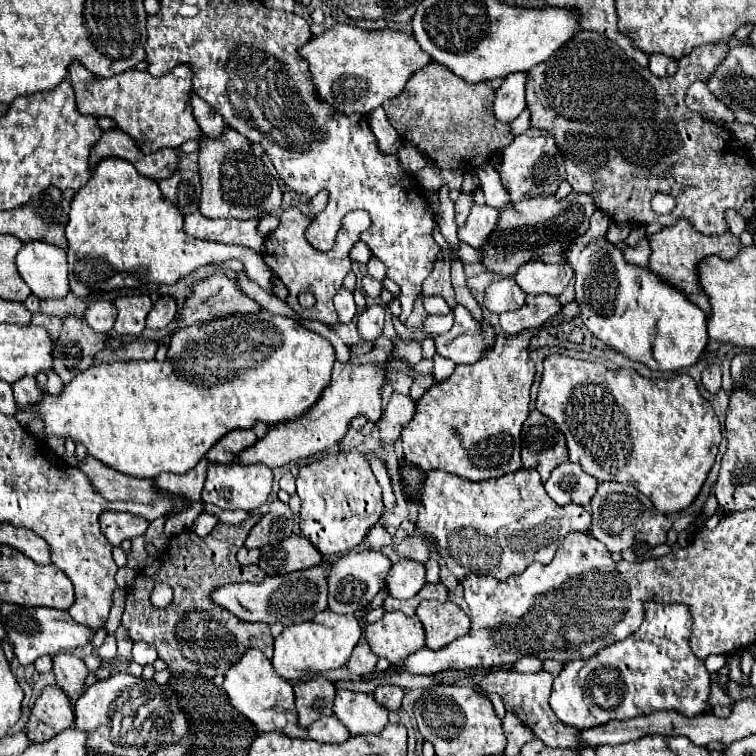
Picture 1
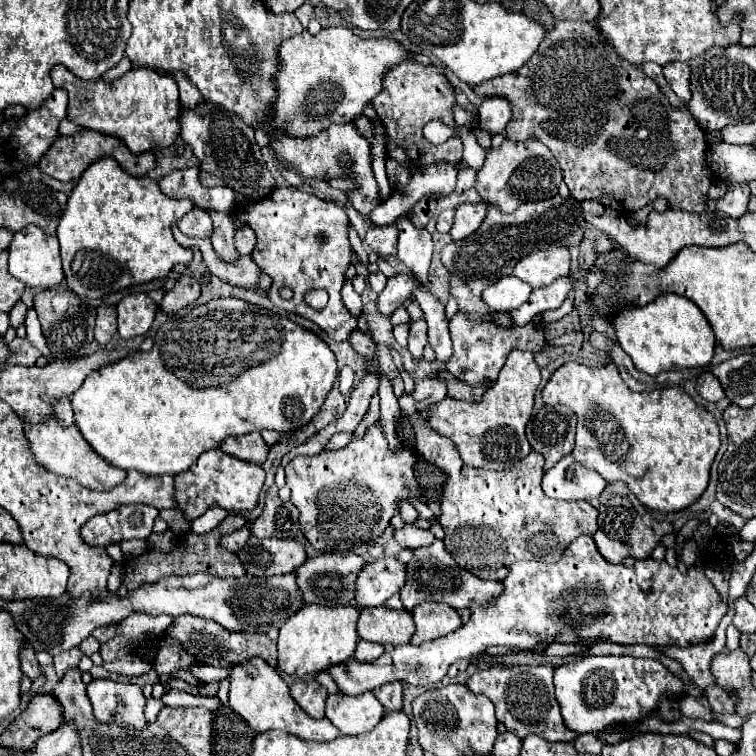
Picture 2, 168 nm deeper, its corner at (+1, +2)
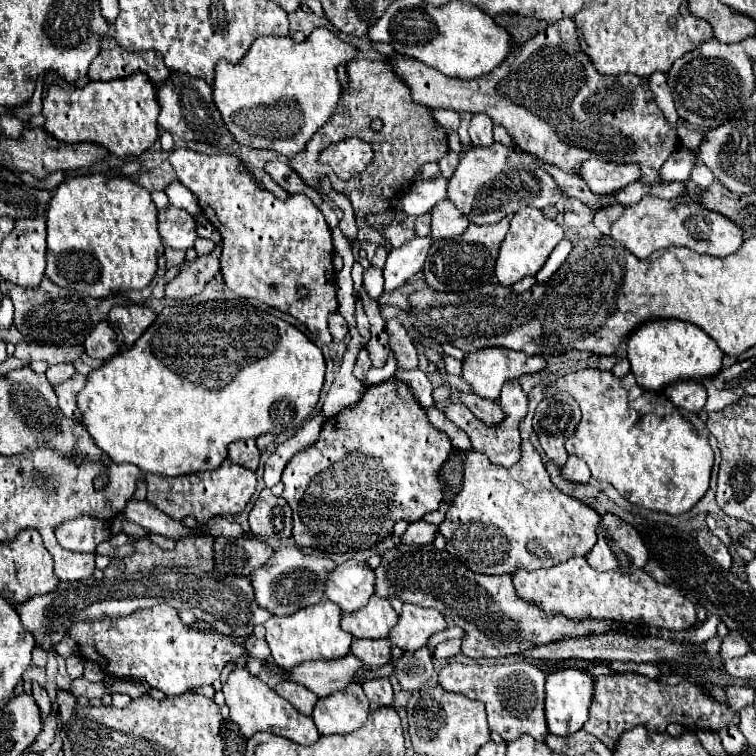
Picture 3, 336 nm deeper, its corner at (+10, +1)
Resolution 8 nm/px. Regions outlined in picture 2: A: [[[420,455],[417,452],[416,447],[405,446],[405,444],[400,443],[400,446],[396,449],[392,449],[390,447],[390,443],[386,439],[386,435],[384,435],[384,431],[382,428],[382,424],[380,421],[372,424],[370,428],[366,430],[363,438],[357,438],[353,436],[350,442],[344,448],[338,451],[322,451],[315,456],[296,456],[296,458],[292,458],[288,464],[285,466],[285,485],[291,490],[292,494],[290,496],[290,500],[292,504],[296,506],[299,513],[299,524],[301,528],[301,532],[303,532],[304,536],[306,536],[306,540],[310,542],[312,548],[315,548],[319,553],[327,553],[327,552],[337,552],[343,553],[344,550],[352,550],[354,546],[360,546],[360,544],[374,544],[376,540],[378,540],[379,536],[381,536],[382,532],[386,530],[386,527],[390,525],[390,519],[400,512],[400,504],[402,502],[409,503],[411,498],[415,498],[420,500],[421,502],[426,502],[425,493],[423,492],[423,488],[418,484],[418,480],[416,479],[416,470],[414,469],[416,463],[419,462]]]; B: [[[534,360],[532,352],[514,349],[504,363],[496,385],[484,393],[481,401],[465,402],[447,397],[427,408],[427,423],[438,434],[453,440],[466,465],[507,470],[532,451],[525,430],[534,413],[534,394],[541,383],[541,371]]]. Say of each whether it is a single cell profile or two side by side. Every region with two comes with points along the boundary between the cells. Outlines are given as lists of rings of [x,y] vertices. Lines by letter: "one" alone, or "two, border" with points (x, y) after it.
A: one
B: one

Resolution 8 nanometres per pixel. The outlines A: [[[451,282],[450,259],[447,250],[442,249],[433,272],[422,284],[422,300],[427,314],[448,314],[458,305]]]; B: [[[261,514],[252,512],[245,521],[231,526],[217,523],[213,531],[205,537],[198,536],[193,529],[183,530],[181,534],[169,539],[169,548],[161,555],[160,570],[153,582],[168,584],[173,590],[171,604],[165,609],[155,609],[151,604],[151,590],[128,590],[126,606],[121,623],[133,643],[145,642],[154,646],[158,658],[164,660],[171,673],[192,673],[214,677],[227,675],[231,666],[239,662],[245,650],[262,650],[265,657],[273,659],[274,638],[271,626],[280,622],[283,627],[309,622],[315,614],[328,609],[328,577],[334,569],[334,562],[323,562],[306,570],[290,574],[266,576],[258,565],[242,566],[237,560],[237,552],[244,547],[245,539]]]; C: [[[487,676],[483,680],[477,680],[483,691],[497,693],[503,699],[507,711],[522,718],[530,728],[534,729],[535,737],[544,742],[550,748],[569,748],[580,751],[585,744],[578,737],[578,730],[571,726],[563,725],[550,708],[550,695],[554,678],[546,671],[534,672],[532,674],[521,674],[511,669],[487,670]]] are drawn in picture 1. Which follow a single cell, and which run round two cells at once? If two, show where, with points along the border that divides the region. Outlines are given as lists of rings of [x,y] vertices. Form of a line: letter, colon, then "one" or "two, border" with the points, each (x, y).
A: two, border (422, 297), (434, 294), (440, 295), (452, 309)
B: two, border (266, 576), (258, 583), (226, 583), (211, 597), (236, 617), (270, 624)
C: one

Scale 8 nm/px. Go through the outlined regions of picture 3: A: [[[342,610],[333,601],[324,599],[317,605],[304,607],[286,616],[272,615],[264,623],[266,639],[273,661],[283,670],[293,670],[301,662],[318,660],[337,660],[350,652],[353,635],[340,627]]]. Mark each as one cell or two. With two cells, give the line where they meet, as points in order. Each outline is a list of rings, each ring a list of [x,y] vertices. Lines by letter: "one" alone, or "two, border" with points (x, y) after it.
A: one

